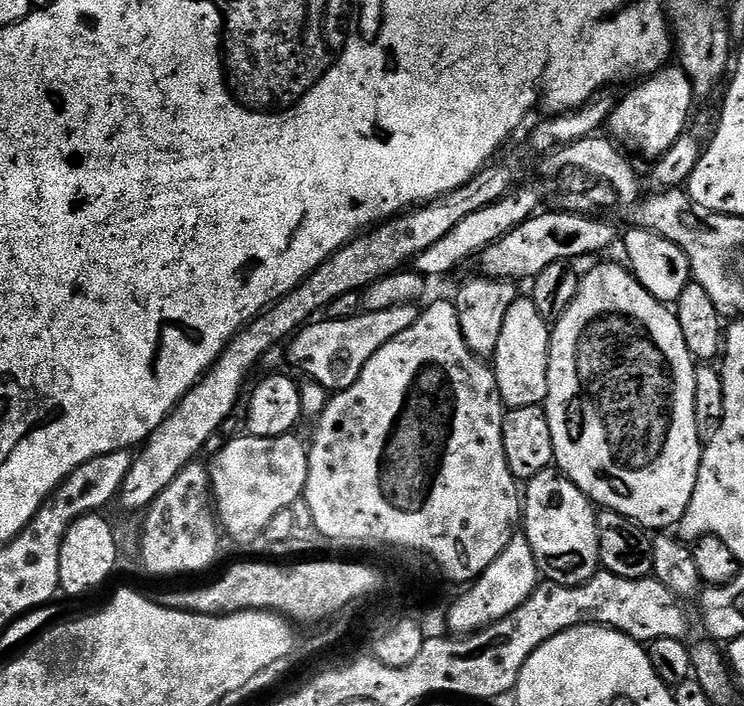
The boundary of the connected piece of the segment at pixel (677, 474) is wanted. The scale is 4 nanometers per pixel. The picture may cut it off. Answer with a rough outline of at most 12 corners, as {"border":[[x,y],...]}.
{"border":[[623,263],[555,321],[555,467],[646,530],[698,482],[697,361]]}

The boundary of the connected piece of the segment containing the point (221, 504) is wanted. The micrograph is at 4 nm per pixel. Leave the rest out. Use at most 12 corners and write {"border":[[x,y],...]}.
{"border":[[242,434],[209,465],[242,548],[303,497],[307,445]]}

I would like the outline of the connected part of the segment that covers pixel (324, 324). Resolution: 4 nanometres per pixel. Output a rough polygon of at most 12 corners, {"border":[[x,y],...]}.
{"border":[[415,303],[311,321],[286,358],[329,392],[417,321]]}

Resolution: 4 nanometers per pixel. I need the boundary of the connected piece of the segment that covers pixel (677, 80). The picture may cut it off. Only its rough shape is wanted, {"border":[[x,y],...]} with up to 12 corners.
{"border":[[665,66],[615,103],[607,127],[648,162],[689,131],[697,99]]}

